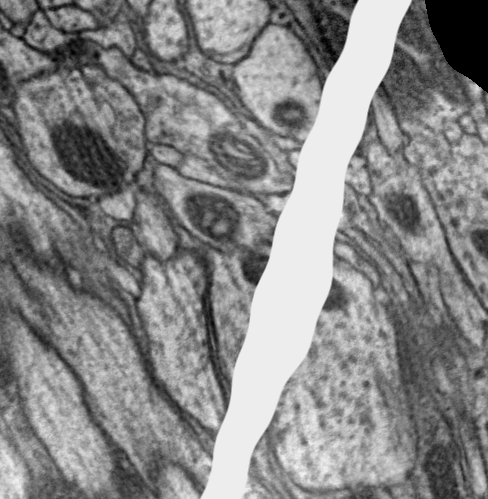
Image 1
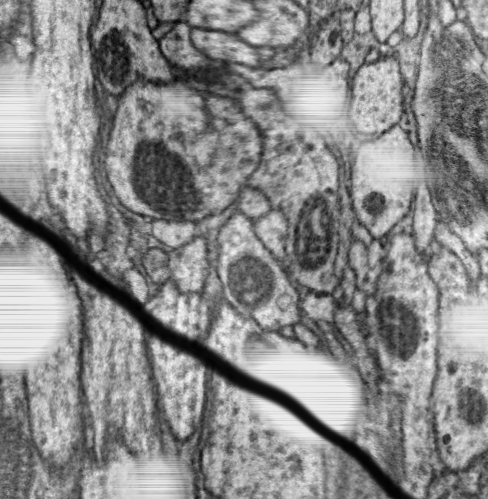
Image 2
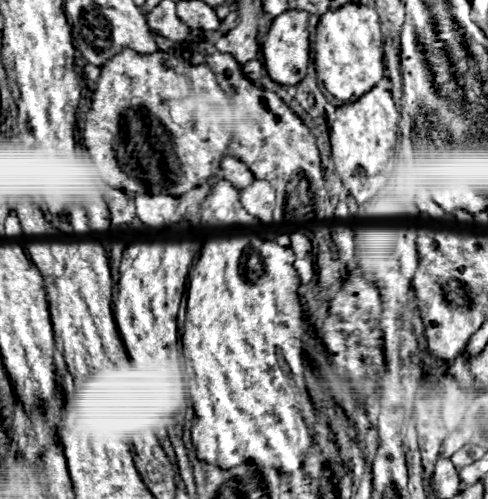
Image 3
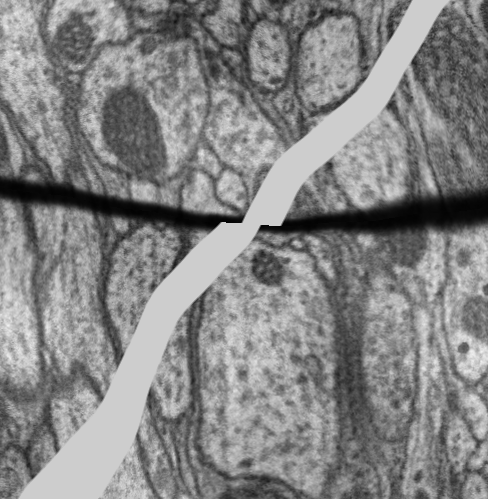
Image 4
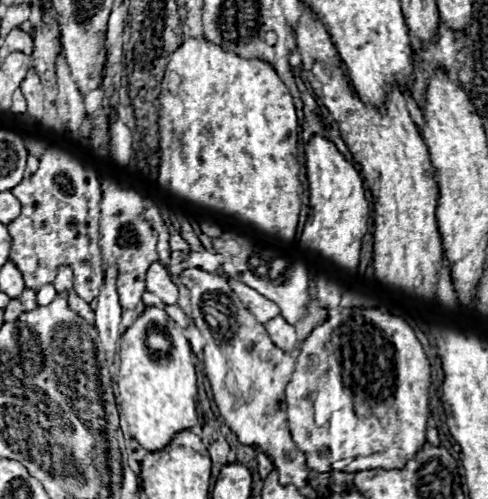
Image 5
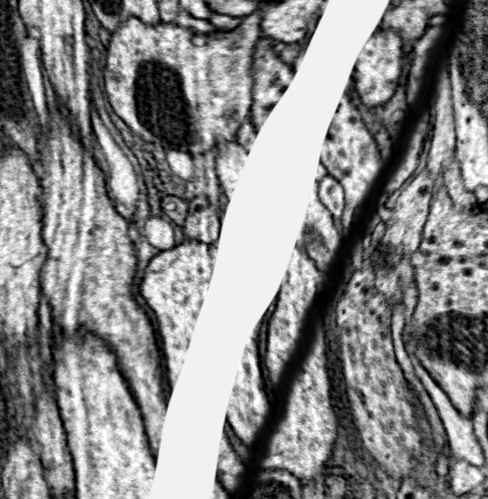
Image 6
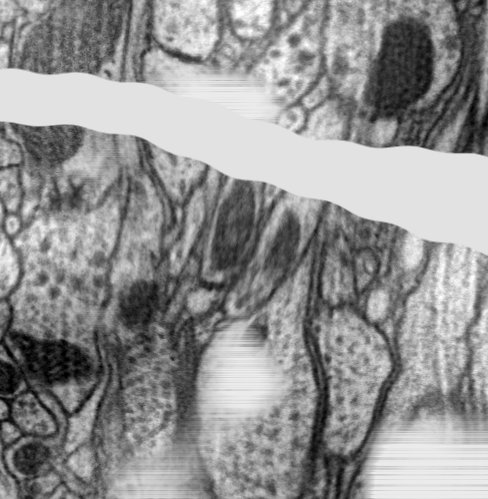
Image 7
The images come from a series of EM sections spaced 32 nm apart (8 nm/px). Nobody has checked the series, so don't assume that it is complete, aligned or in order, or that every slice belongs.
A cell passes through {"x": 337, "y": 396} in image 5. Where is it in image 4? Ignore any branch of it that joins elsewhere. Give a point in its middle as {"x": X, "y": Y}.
{"x": 139, "y": 111}

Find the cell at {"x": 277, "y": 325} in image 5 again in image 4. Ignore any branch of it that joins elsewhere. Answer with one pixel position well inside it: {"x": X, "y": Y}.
{"x": 203, "y": 157}

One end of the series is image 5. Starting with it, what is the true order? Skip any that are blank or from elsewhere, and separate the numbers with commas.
5, 1, 2, 3, 4, 7, 6

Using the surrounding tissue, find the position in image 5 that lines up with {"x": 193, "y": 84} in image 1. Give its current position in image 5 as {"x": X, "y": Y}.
{"x": 228, "y": 424}

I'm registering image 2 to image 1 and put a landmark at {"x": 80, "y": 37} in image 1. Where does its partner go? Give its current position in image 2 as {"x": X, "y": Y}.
{"x": 224, "y": 68}

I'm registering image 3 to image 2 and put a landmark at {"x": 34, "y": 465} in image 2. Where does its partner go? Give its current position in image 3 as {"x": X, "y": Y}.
{"x": 14, "y": 419}

